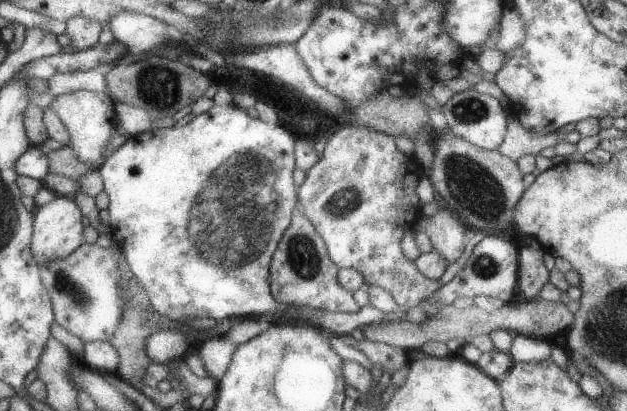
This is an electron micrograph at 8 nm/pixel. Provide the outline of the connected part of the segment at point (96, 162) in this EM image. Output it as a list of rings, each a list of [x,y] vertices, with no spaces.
[[[74,91],[55,96],[48,107],[54,111],[69,134],[68,146],[74,151],[76,158],[91,169],[99,170],[107,159],[104,148],[114,128],[114,105],[111,98],[103,92]]]

